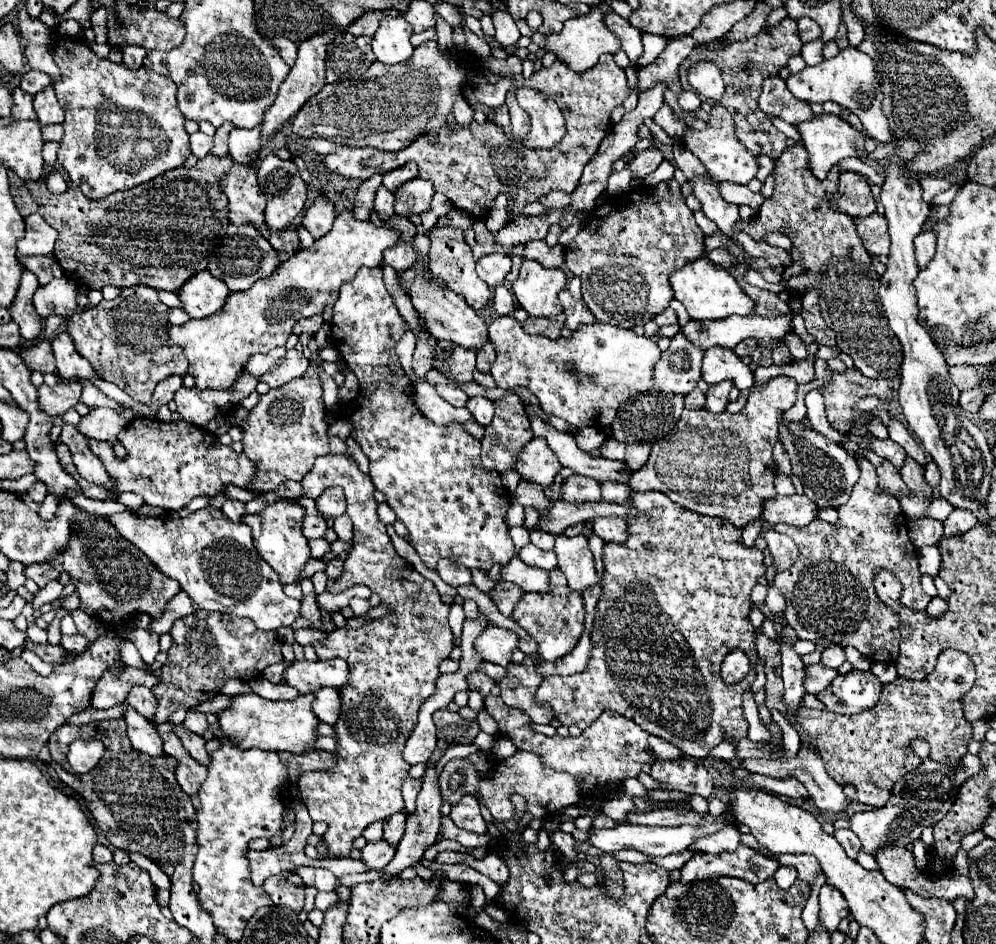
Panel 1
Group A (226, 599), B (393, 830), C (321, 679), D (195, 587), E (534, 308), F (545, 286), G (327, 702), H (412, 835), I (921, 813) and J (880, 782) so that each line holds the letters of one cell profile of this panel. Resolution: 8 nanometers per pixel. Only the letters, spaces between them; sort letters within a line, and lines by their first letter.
A D
B
C
E F
G
H
I
J

